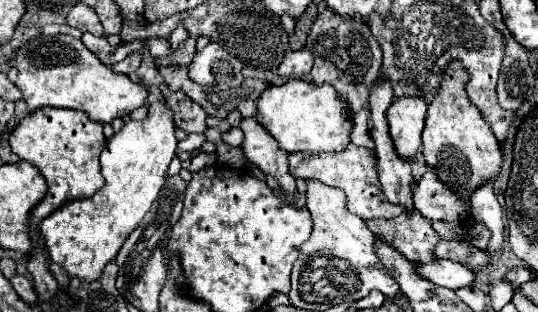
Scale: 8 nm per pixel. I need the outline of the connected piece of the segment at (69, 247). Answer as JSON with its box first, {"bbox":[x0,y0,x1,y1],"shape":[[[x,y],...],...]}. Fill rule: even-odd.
{"bbox":[40,102,176,282],"shape":[[[154,102],[148,108],[144,122],[126,120],[124,128],[116,132],[100,154],[102,176],[106,184],[94,196],[74,200],[58,212],[52,212],[40,222],[40,236],[44,238],[46,252],[52,262],[62,266],[70,276],[82,282],[98,280],[104,266],[118,256],[118,248],[126,242],[126,236],[138,228],[144,214],[152,208],[158,192],[166,182],[166,170],[176,156],[176,136],[172,110]]]}

